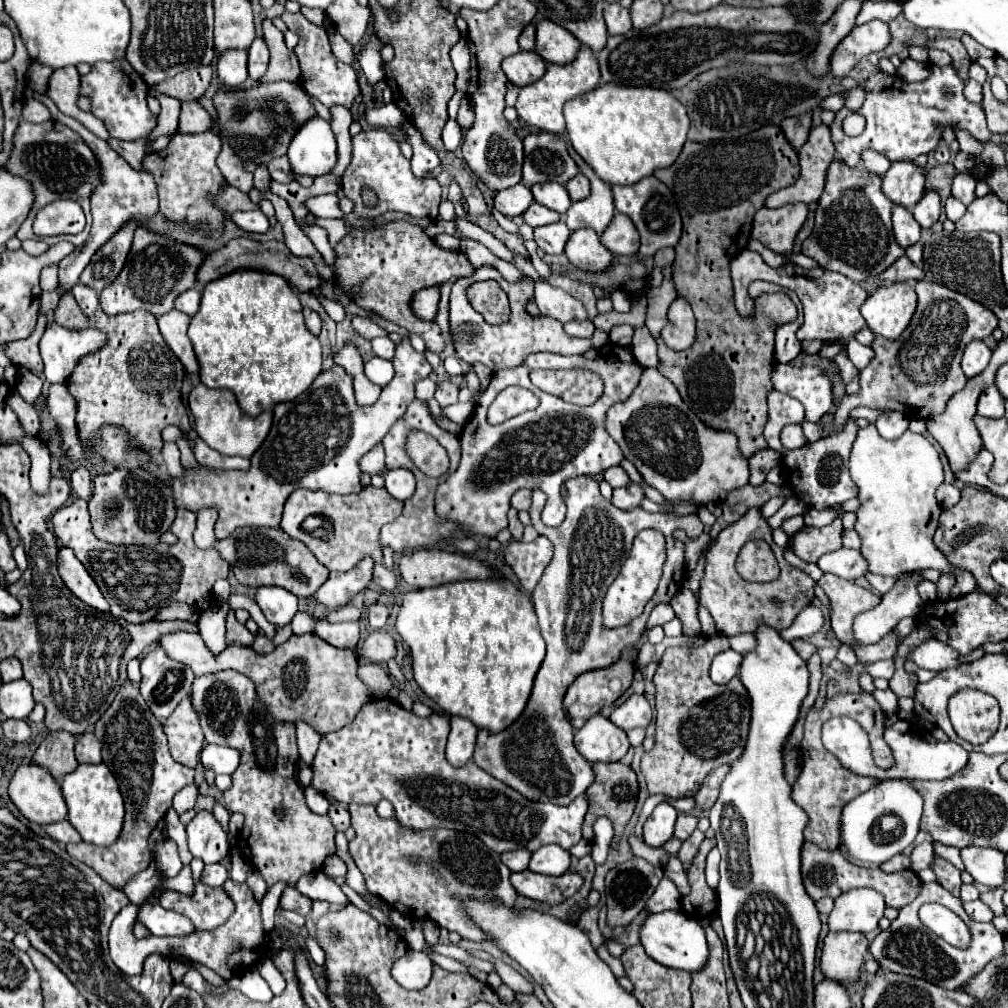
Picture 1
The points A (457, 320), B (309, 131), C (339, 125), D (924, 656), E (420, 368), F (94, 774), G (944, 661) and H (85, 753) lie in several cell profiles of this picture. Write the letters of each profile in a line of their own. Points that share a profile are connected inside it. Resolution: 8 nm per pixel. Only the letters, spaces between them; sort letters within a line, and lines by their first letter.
A
B
C
D G
E
F
H

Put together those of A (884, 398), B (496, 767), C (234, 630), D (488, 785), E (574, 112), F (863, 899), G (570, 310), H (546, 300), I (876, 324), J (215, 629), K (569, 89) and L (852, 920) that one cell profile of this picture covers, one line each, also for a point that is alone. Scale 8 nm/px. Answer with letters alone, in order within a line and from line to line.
A
B
C
D
E
F L
G H
I
J
K

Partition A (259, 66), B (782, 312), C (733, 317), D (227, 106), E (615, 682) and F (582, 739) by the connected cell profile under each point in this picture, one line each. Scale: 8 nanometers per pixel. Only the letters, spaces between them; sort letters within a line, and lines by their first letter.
A
B C
D
E
F

